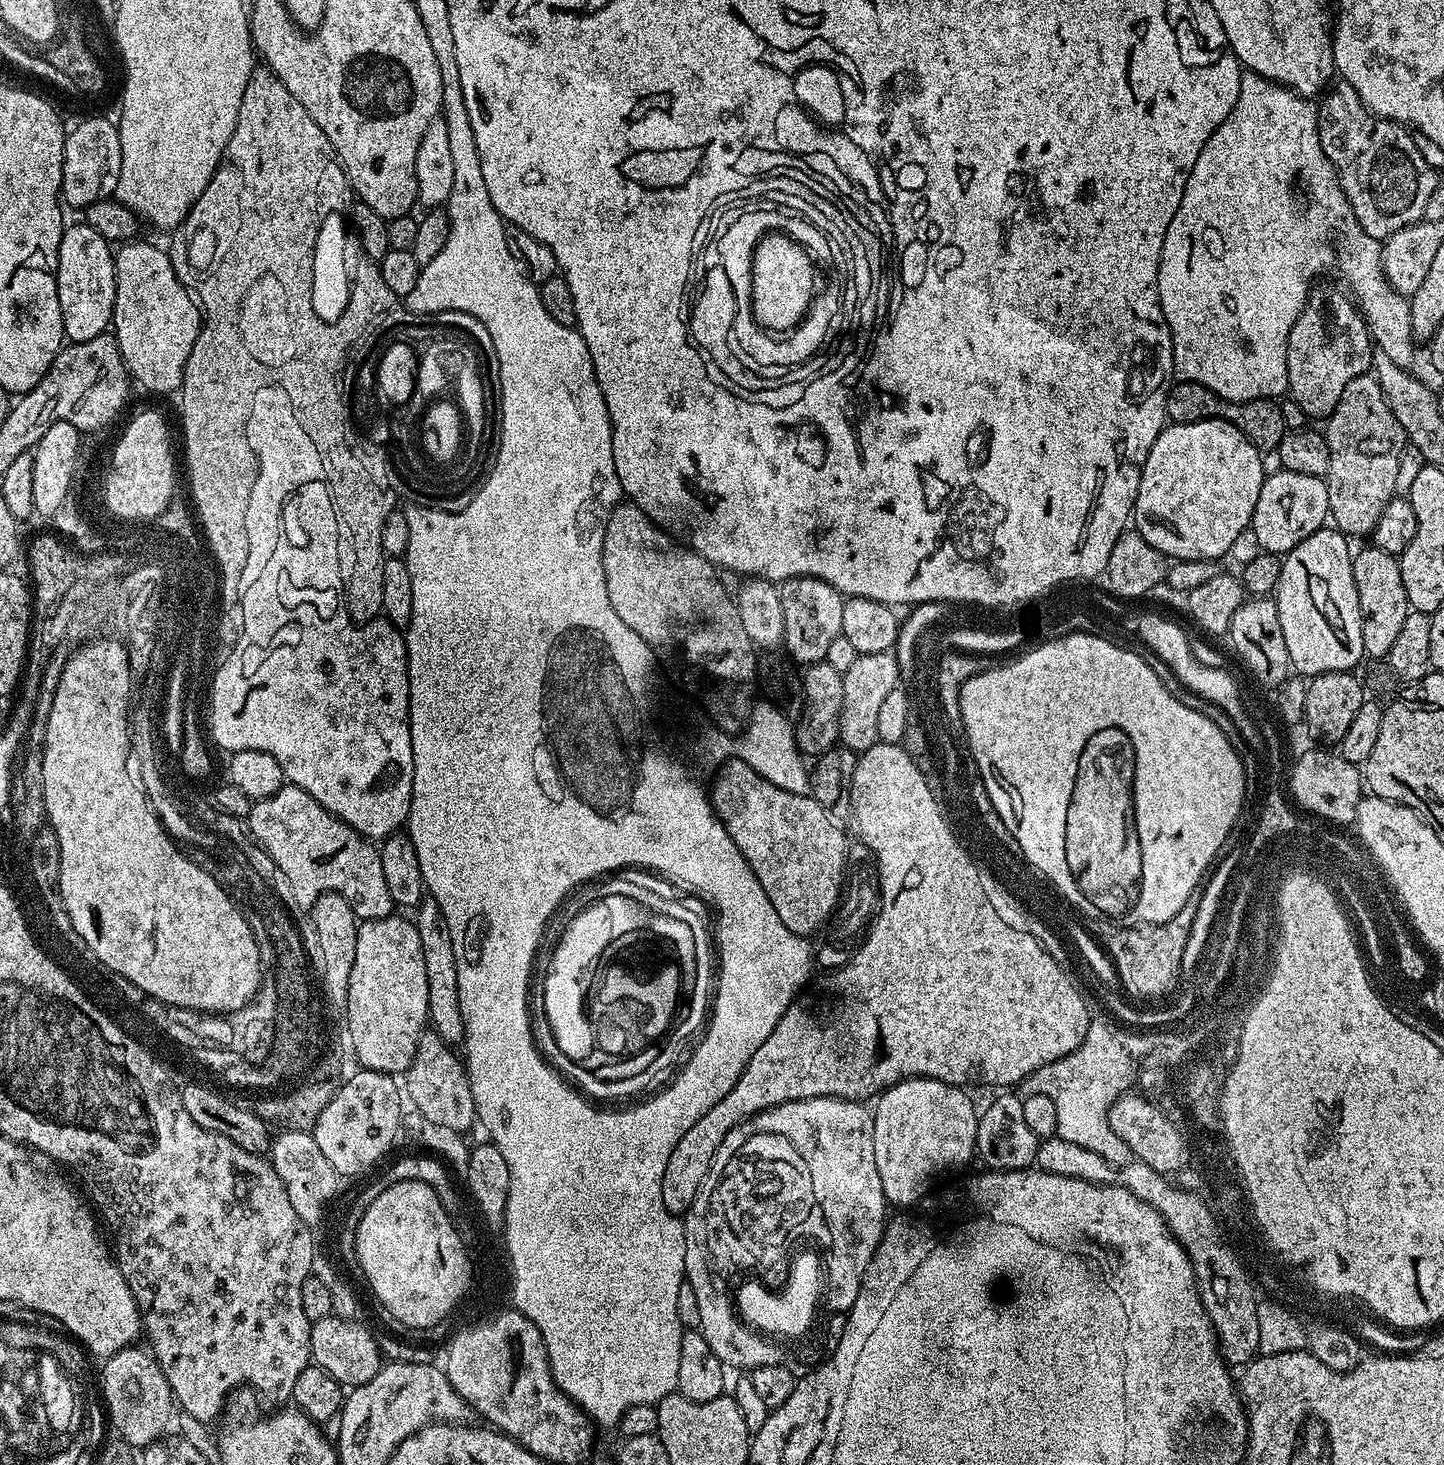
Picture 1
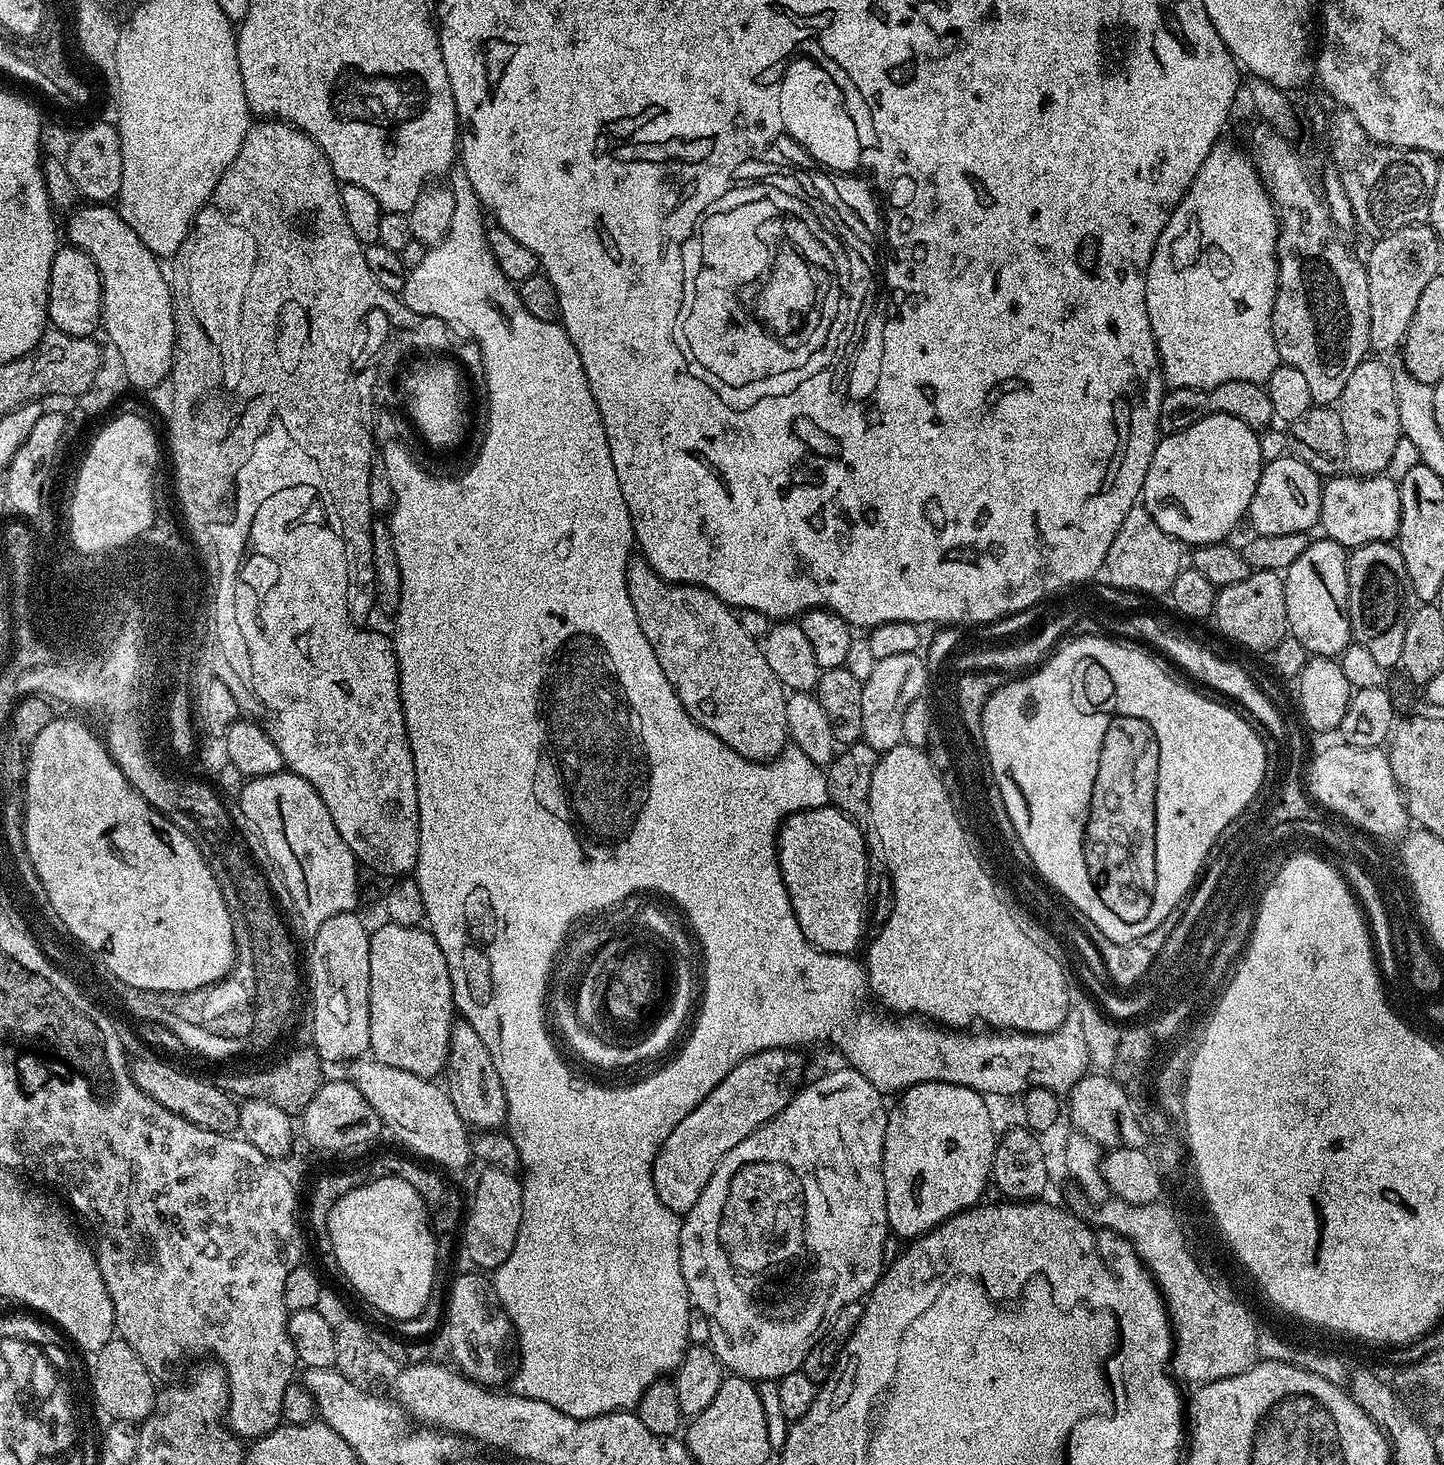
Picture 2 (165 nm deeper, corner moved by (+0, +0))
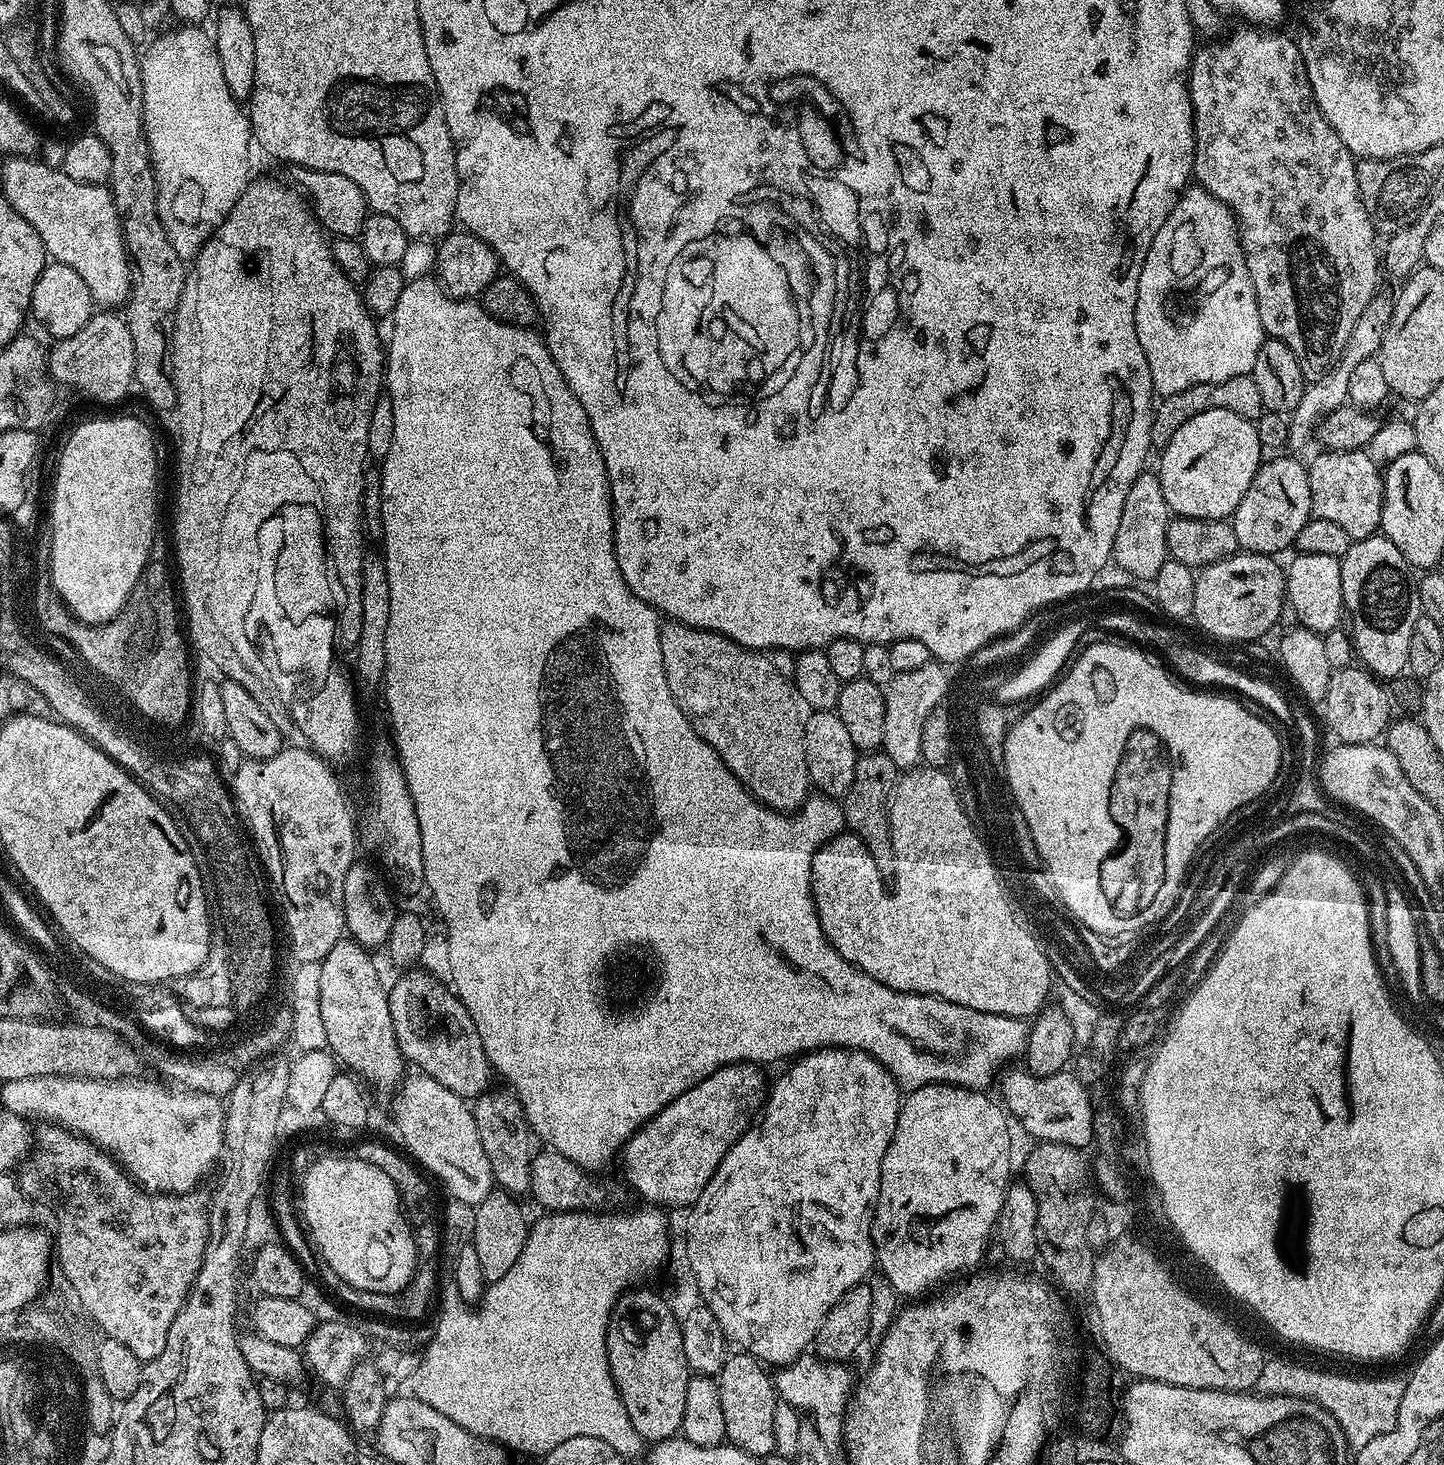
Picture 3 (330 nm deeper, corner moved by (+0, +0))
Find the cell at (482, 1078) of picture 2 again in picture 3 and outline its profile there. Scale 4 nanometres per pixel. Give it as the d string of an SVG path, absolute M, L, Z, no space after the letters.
M489 1090L475 1097L471 1105L472 1117L478 1128L478 1138L482 1138L482 1150L486 1150L486 1158L490 1158L493 1181L503 1191L520 1198L531 1186L534 1152L533 1149L528 1149L530 1129L528 1120L524 1117L524 1107L520 1105L515 1095L504 1092Z

